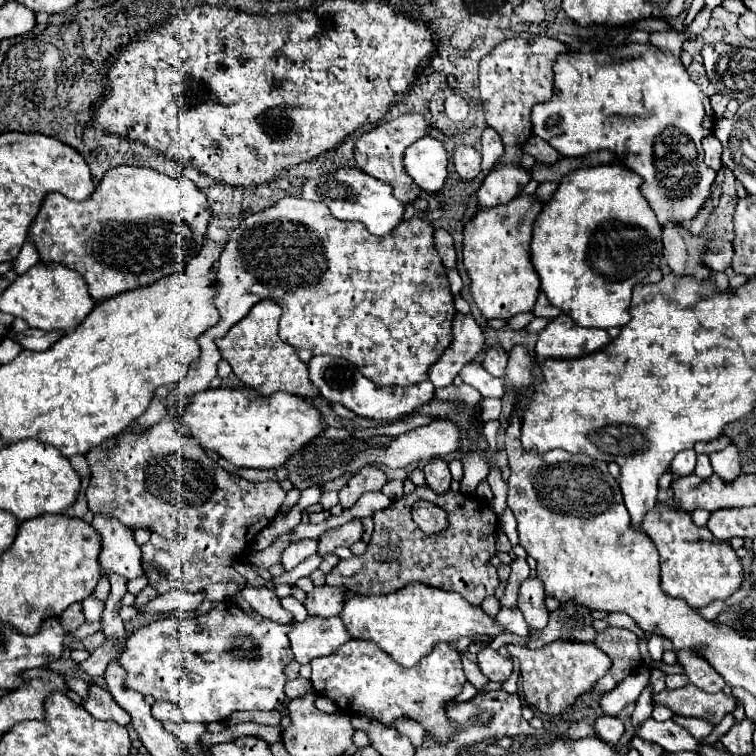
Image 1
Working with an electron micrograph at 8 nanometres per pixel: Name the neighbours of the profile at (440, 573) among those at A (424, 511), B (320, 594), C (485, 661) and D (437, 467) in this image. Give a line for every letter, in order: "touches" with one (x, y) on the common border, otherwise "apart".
A: touches (436, 505)
B: touches (337, 587)
C: apart
D: touches (435, 491)

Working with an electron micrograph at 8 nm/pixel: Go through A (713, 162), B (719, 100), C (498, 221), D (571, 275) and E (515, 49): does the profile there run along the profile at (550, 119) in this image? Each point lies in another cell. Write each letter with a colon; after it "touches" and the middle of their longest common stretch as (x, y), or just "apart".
A: touches (703, 154)
B: touches (712, 109)
C: apart
D: touches (642, 192)
E: touches (552, 91)

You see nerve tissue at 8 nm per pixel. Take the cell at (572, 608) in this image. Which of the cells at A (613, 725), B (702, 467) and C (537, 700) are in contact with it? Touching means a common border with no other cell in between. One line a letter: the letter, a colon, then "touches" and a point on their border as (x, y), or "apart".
A: apart
B: apart
C: touches (557, 641)

